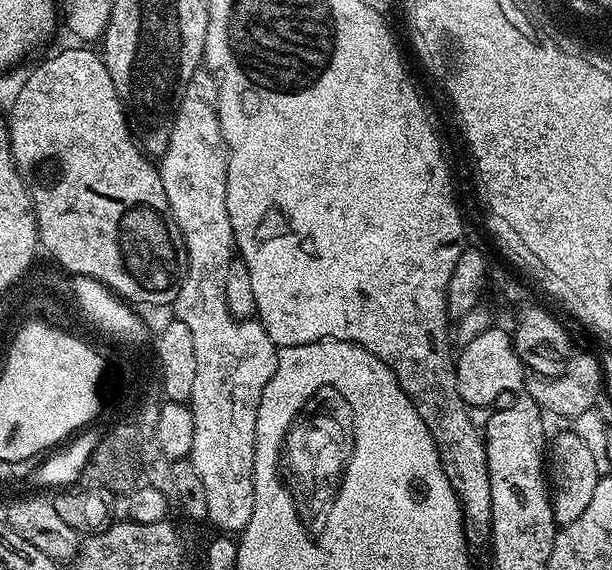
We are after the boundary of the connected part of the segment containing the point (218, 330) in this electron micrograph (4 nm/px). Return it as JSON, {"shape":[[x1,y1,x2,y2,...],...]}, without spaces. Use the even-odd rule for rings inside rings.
{"shape":[[200,71,189,79,189,87,181,95,181,103,177,107,173,117,173,131,169,135,169,147,165,150,158,162,161,183,165,187,165,199,169,199,169,207,173,219,183,236,183,246,187,249,187,274,183,277,181,291,177,291,177,299,173,303,174,320,185,323,189,331,193,331,193,355,197,358,197,376,193,379,193,391,191,392,190,407,193,415,193,447,191,448,190,461,193,467,197,467,197,475,201,475,201,483,205,487,205,507,207,508,207,521,215,524,216,530,227,535,242,534,243,528,253,519,253,455,255,454,255,432,257,431,257,407,261,403,261,391,269,379,273,379,273,371,277,367,277,346,273,339,265,331,265,327,258,319,240,319,234,317,229,311,229,303,225,303,225,275,229,272,229,263,233,260,235,249,235,236,233,227,229,223,229,207,227,206,227,172,229,171,229,159,227,158,227,144,221,135,221,119,219,118,219,100,217,99,217,83,213,75,206,71]]}

